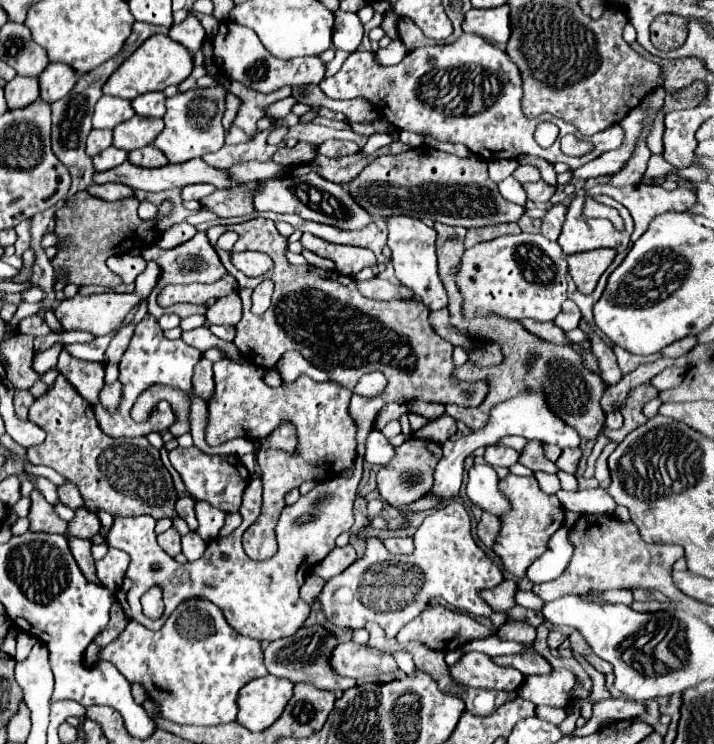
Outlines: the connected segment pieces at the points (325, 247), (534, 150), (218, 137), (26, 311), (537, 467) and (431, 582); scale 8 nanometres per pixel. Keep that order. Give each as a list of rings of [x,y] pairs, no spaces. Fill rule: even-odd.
[[[304,233],[300,241],[302,241],[304,249],[334,261],[336,271],[342,273],[342,275],[348,275],[348,277],[354,277],[364,267],[374,267],[376,265],[376,257],[370,249],[350,247],[350,245],[334,245],[334,243],[322,241],[322,239],[318,239],[310,233]]]
[[[464,33],[450,45],[418,47],[410,51],[398,65],[382,67],[374,61],[374,53],[354,51],[342,69],[334,77],[326,77],[320,89],[332,99],[368,99],[380,115],[384,115],[396,129],[414,133],[430,133],[440,141],[464,143],[474,155],[490,159],[490,153],[508,151],[512,157],[536,155],[550,163],[566,163],[576,169],[588,161],[600,157],[604,151],[618,149],[624,139],[620,125],[612,125],[602,133],[592,135],[588,141],[594,143],[594,151],[584,157],[566,157],[560,151],[560,139],[572,133],[572,124],[548,115],[528,119],[522,111],[522,79],[516,63],[508,53],[484,37]],[[542,121],[554,121],[559,128],[558,139],[550,149],[542,149],[534,141],[534,129]],[[488,149],[490,153],[482,153]]]
[[[212,85],[208,89],[196,87],[186,93],[176,93],[166,99],[166,127],[156,137],[154,145],[168,157],[170,163],[184,163],[194,157],[202,157],[204,153],[218,151],[224,145],[222,115],[226,109],[226,93],[228,89],[224,85]]]
[[[23,301],[20,304],[18,304],[17,310],[13,318],[9,322],[6,322],[6,324],[10,325],[11,327],[17,327],[19,322],[23,318],[35,315],[39,310],[43,309],[44,307],[44,304],[27,303]]]
[[[528,441],[528,447],[520,455],[520,463],[532,471],[546,471],[546,473],[558,473],[558,467],[554,467],[552,461],[544,457],[542,443]]]
[[[448,501],[442,509],[432,511],[422,521],[414,537],[418,537],[418,541],[414,553],[410,555],[392,555],[386,551],[382,539],[368,537],[364,555],[340,575],[326,581],[318,597],[326,617],[334,625],[350,629],[360,629],[368,621],[374,621],[386,631],[388,637],[396,637],[396,633],[408,621],[418,617],[432,599],[444,597],[462,613],[488,617],[494,627],[502,627],[508,621],[504,611],[494,611],[480,597],[480,591],[500,585],[504,575],[476,545],[468,511],[462,503]]]

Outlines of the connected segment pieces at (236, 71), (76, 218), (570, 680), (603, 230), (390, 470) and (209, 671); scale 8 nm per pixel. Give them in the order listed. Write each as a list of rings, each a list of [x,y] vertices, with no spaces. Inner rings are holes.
[[[222,21],[220,29],[216,33],[216,37],[212,39],[212,47],[214,47],[214,61],[216,65],[232,79],[262,91],[262,93],[270,93],[276,91],[284,85],[306,85],[306,83],[320,83],[326,75],[326,63],[320,57],[306,57],[306,59],[290,59],[290,61],[282,61],[282,59],[274,59],[260,43],[258,35],[254,35],[254,31],[250,31],[248,27],[242,27],[234,21]]]
[[[80,191],[66,199],[66,203],[56,211],[56,235],[60,237],[60,251],[52,259],[52,265],[56,271],[66,271],[68,281],[82,285],[108,285],[116,287],[122,283],[122,279],[112,273],[106,267],[106,259],[112,255],[122,255],[134,249],[150,247],[158,241],[158,221],[162,217],[168,217],[172,211],[170,201],[164,201],[158,209],[156,219],[142,221],[136,213],[138,199],[126,197],[118,201],[102,201],[98,197],[88,195],[86,191]]]
[[[554,669],[550,675],[532,675],[526,677],[518,695],[522,699],[532,701],[534,705],[554,705],[566,707],[568,705],[568,691],[576,685],[574,673],[566,669]]]
[[[596,195],[594,199],[596,199],[596,201],[600,201],[602,205],[610,205],[610,207],[614,207],[614,209],[618,209],[620,217],[624,219],[624,231],[618,231],[618,229],[612,225],[612,221],[608,221],[608,219],[594,219],[594,217],[586,217],[586,215],[582,213],[586,199],[584,199],[584,197],[576,197],[576,199],[572,199],[572,203],[570,203],[570,207],[568,207],[566,221],[564,221],[564,225],[562,225],[562,233],[560,233],[560,237],[558,237],[558,245],[562,247],[564,255],[582,253],[582,251],[592,251],[592,249],[600,249],[600,247],[610,247],[610,249],[616,249],[616,251],[626,251],[626,247],[628,247],[628,243],[630,243],[632,229],[634,229],[634,227],[632,227],[630,213],[628,213],[620,203],[616,203],[614,199],[610,199],[610,197]]]
[[[406,439],[400,447],[396,447],[396,455],[392,461],[376,471],[378,493],[388,505],[408,505],[430,493],[434,485],[434,467],[442,457],[442,447],[434,441],[424,439]]]
[[[202,597],[180,603],[158,631],[130,621],[124,633],[104,647],[100,659],[114,663],[128,681],[142,683],[148,697],[158,703],[162,717],[180,725],[210,727],[234,721],[238,691],[248,681],[268,673],[260,641],[236,633],[222,609]]]

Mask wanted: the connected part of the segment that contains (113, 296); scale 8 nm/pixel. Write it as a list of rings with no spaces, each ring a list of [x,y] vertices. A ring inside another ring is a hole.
[[[148,261],[146,265],[146,271],[140,274],[135,280],[135,291],[132,293],[102,293],[102,295],[74,295],[72,299],[66,299],[62,301],[54,315],[56,319],[60,321],[60,325],[64,329],[78,329],[78,331],[88,331],[92,335],[108,335],[112,333],[114,329],[120,327],[120,323],[124,321],[124,317],[140,303],[140,299],[148,297],[156,286],[158,278],[160,277],[160,267],[156,267],[158,271],[154,271],[154,265],[158,265],[156,261]]]

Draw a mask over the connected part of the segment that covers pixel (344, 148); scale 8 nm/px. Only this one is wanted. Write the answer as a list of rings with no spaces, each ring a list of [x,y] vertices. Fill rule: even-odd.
[[[324,141],[318,147],[318,153],[326,155],[326,157],[338,157],[338,155],[350,155],[358,149],[360,147],[354,141]]]

